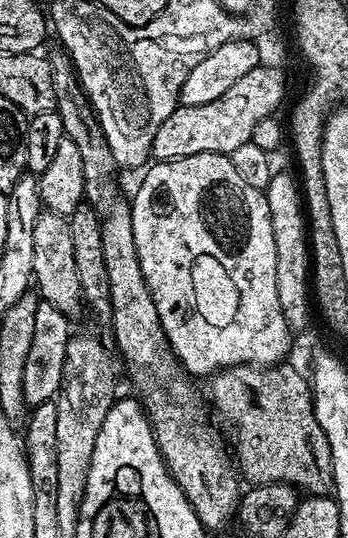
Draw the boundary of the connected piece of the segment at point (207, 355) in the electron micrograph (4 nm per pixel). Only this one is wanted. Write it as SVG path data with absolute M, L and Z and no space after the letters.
M222 152L161 160L144 174L136 197L130 200L134 246L138 246L140 269L154 298L168 347L180 367L189 377L208 378L223 368L239 364L275 366L281 363L292 348L294 332L286 318L282 318L282 308L278 306L274 234L270 226L270 206L263 191L249 186Z

